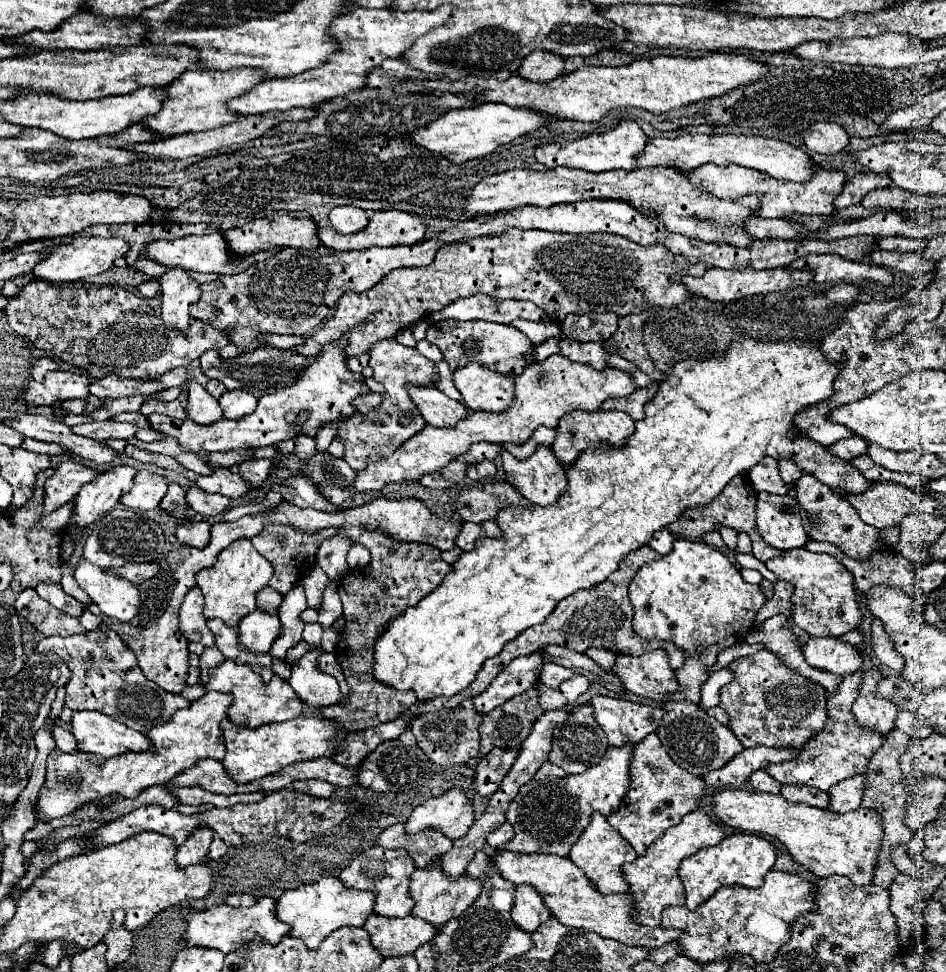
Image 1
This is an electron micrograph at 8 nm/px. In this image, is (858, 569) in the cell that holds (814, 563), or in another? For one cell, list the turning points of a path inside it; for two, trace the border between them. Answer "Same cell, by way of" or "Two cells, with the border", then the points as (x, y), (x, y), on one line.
Two cells, with the border (805, 547), (812, 552), (826, 553), (833, 556), (852, 572), (855, 584)

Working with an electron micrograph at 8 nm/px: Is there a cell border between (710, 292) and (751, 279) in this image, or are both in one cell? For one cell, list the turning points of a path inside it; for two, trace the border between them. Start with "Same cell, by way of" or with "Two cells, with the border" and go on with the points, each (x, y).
Same cell, by way of (713, 294), (725, 294), (733, 286)

